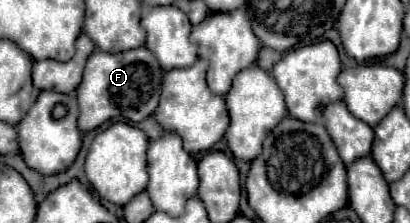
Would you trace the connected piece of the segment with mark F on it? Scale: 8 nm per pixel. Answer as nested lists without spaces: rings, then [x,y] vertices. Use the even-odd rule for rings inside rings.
[[[147,47],[123,51],[123,53],[105,53],[93,51],[91,59],[87,59],[87,67],[83,73],[83,81],[77,87],[79,99],[79,129],[93,131],[109,119],[123,117],[133,123],[149,117],[161,95],[163,69],[159,67],[155,55]]]

